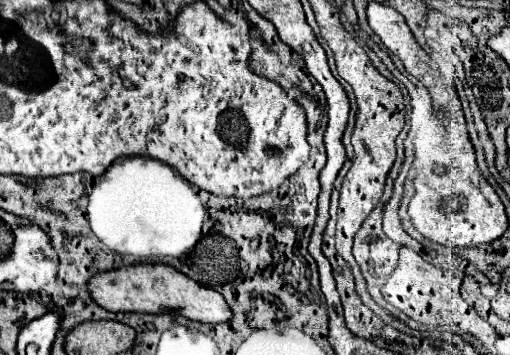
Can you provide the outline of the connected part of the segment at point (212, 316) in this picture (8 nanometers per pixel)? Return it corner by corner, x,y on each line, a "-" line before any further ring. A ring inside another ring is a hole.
132,264
118,270
98,272
88,280
90,298
110,312
148,312
158,314
164,310
172,310
190,320
198,322
228,322
232,318
232,310
228,308
224,296
220,292
202,286
178,272
168,264

